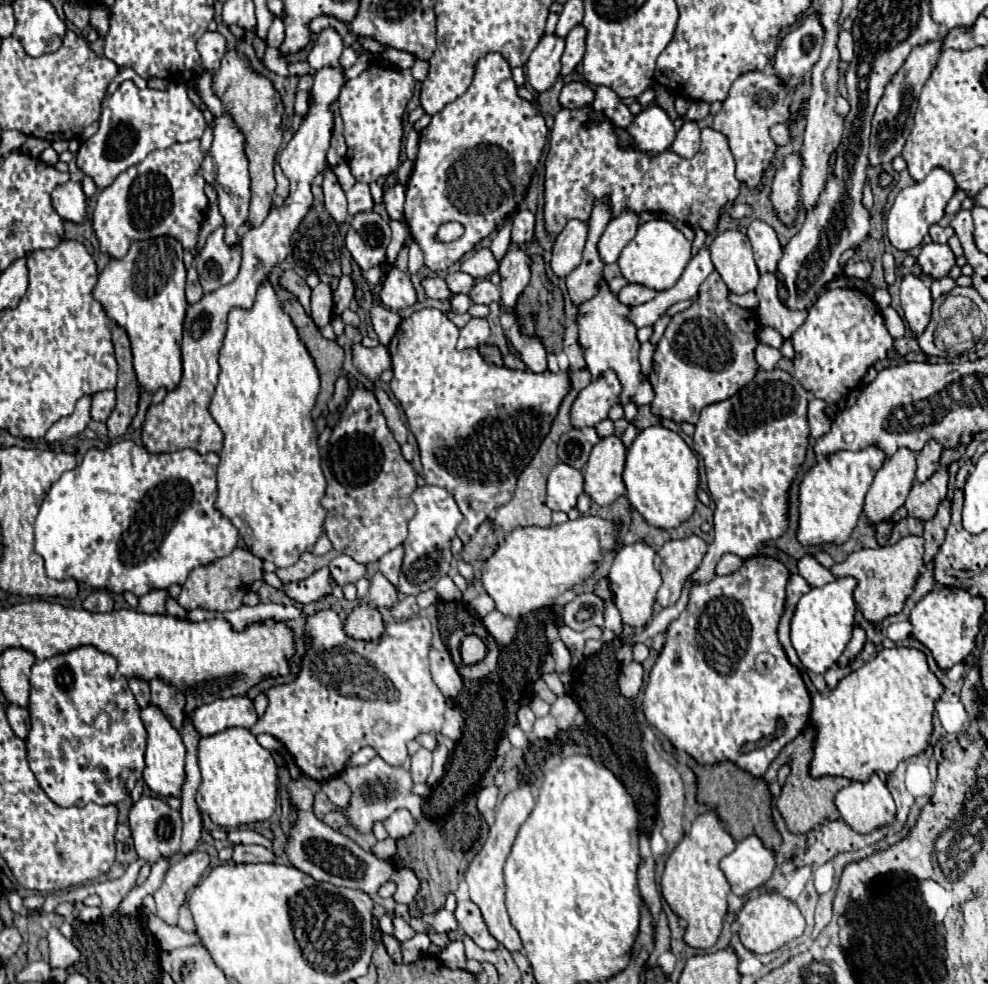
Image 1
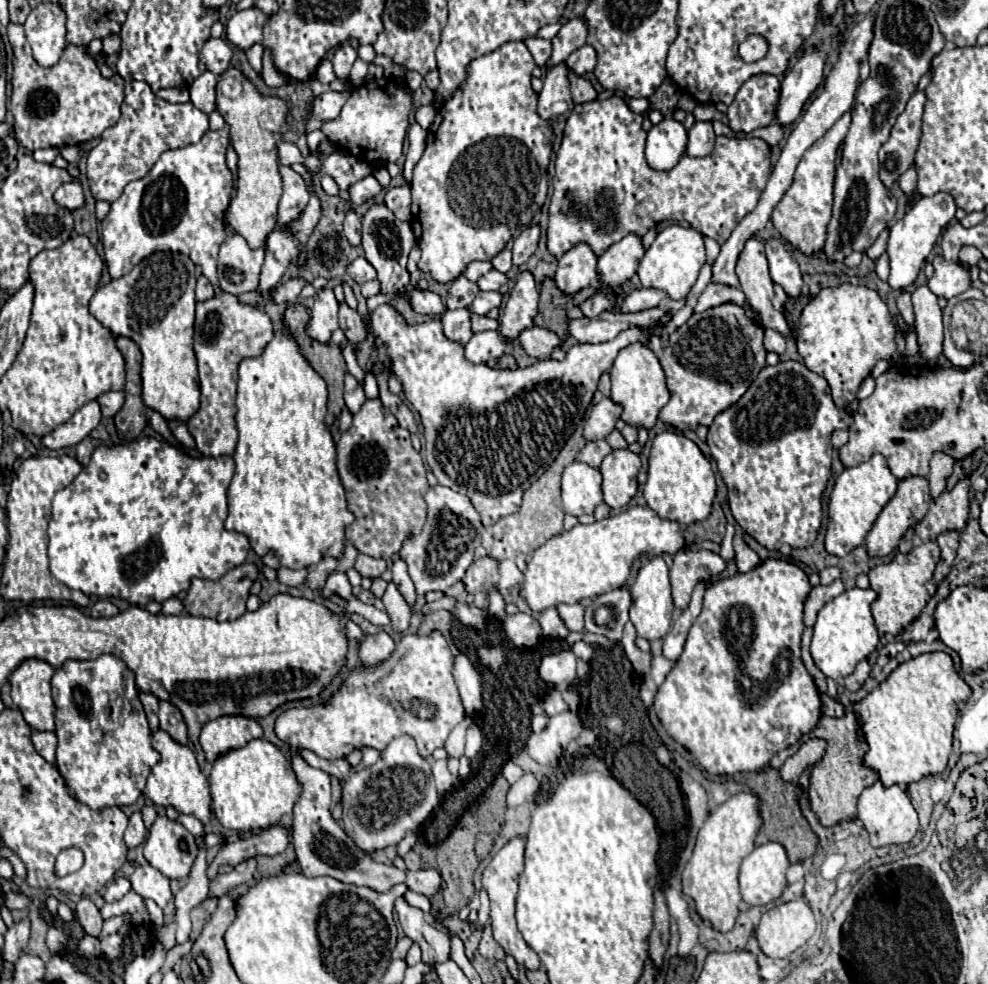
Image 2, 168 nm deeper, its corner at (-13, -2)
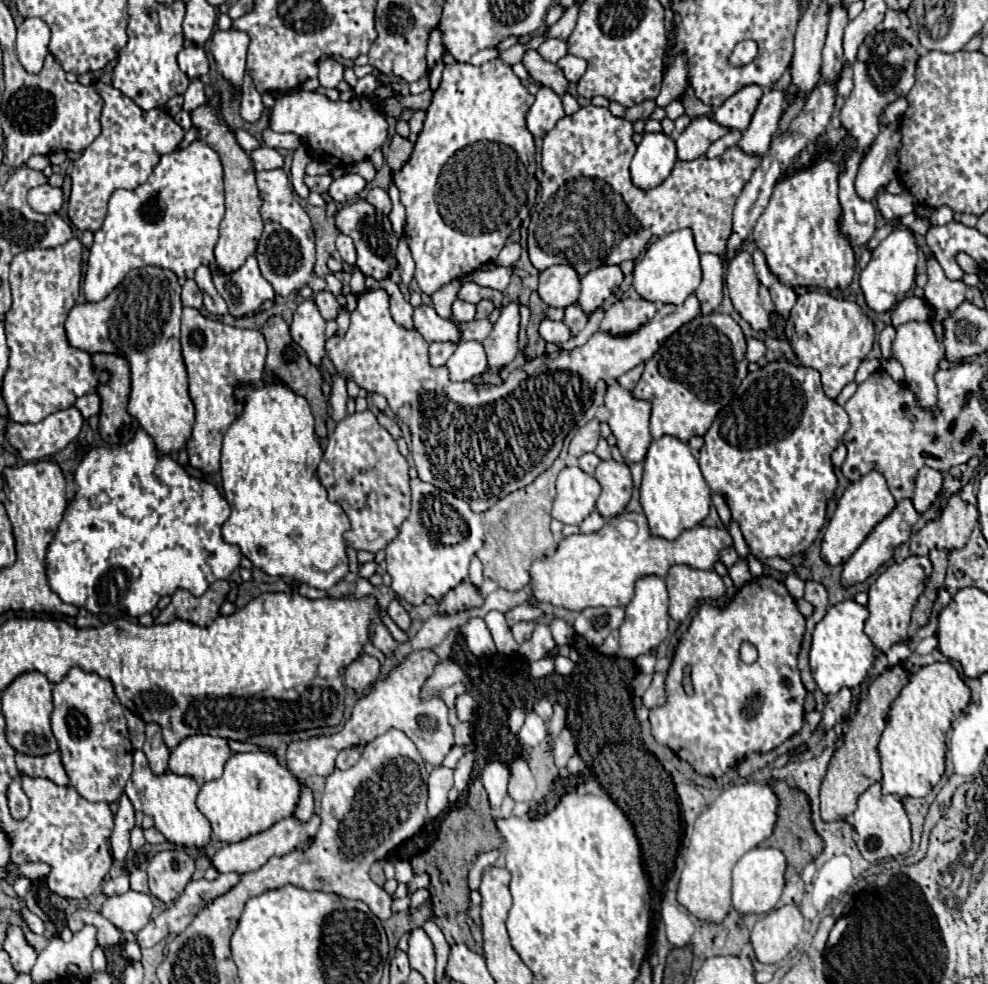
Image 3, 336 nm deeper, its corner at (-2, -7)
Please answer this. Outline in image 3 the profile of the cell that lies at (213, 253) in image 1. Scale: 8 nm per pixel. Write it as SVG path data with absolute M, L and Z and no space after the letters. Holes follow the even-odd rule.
M251 255L237 271L221 273L217 267L211 267L213 283L221 297L227 301L233 317L243 317L255 311L263 301L273 299L275 291L261 275L255 255Z

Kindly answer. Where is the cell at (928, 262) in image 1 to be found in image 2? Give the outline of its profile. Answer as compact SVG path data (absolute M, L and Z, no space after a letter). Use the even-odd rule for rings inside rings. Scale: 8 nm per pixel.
M936 256L932 260L934 276L928 280L928 288L940 296L950 300L952 296L958 296L970 288L970 274L958 264L948 264L942 256Z

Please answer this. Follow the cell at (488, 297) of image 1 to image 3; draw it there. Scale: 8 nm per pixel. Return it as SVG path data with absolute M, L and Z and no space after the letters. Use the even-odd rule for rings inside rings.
M455 299L455 303L453 303L453 319L455 321L471 321L471 319L475 319L475 309L477 307L473 303Z

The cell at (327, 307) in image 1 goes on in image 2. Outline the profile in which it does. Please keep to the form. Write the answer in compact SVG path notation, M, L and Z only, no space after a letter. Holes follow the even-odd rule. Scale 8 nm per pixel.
M330 288L320 290L314 306L310 308L310 322L306 334L322 344L330 342L332 332L338 328L338 300Z

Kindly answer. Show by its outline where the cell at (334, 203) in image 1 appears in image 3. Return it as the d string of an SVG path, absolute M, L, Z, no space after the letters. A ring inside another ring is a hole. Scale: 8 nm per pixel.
M339 233L339 235L337 235L337 251L339 251L339 255L341 255L341 259L343 259L345 263L355 265L355 247L353 247L351 237Z

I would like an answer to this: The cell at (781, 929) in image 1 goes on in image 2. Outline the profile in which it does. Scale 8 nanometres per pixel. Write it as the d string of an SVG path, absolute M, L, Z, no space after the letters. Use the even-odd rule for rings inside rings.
M794 900L768 910L756 928L756 938L766 956L788 958L814 936L814 930L816 920L810 906Z

